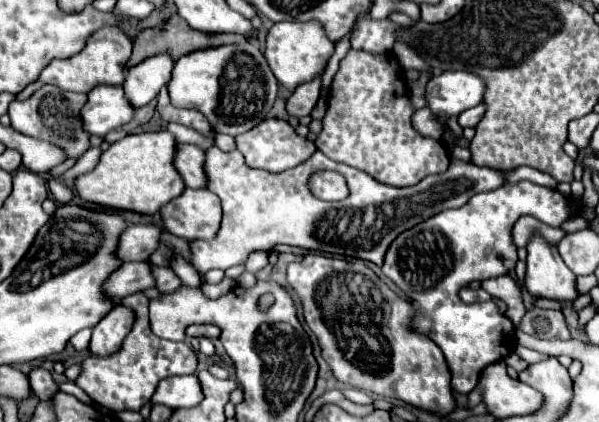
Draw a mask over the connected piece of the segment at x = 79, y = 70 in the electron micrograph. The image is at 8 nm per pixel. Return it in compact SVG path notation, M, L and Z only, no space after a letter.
M105 26L99 28L97 32L93 32L85 44L85 48L81 52L77 52L75 56L69 58L57 58L51 60L49 66L39 74L39 78L35 80L35 84L27 86L23 91L16 95L19 101L26 100L39 88L45 84L55 84L63 90L71 90L71 92L91 92L97 84L109 84L109 86L117 86L123 82L125 74L125 62L131 56L131 40L127 38L125 32L121 32L117 26Z

